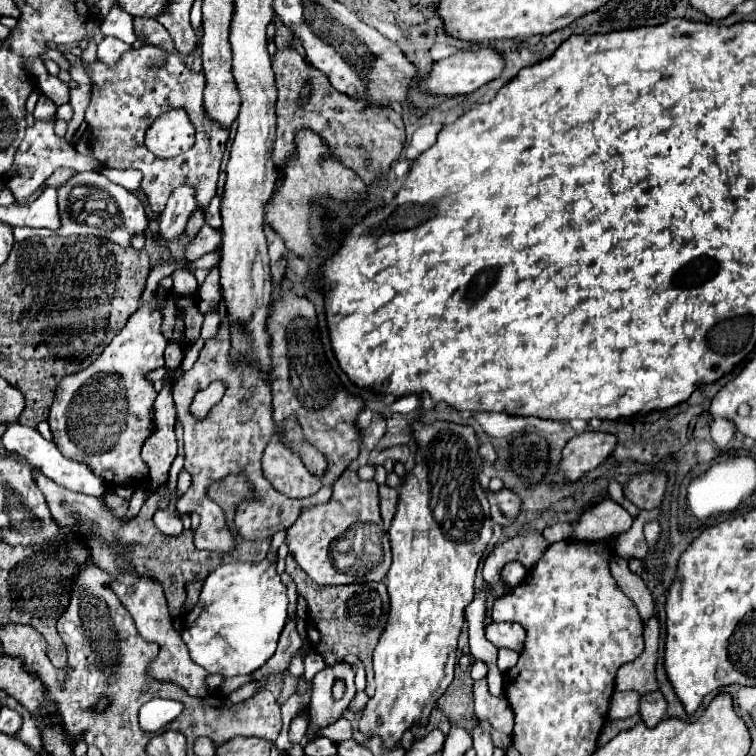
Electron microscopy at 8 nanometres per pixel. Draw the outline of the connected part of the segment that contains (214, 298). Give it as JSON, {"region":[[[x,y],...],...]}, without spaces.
{"region":[[[214,267],[210,271],[210,275],[206,277],[206,281],[202,283],[202,287],[198,289],[198,297],[200,297],[200,311],[206,313],[210,305],[216,305],[220,301],[220,273],[218,273],[218,267]]]}

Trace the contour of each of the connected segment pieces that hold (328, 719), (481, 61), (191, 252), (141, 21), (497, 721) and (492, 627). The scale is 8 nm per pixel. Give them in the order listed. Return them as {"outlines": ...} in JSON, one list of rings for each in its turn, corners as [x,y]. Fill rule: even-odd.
{"outlines":[[[[340,661],[334,667],[326,667],[314,677],[314,691],[310,701],[310,725],[306,731],[308,741],[314,741],[320,737],[320,731],[328,725],[332,725],[342,713],[348,709],[348,703],[356,695],[354,685],[354,665]],[[336,679],[346,681],[346,693],[340,701],[332,699],[332,683]]],[[[492,47],[466,49],[466,51],[458,51],[452,57],[436,61],[428,79],[422,81],[420,89],[436,95],[468,95],[468,93],[474,93],[478,87],[490,83],[492,79],[498,79],[502,71],[504,71],[504,55],[500,51]]],[[[204,225],[200,229],[200,233],[196,235],[196,239],[188,243],[188,247],[186,247],[186,259],[188,261],[196,261],[196,259],[200,259],[206,253],[216,251],[218,247],[220,247],[220,231],[214,229],[214,227],[210,227],[210,225]]],[[[134,17],[134,31],[136,35],[144,35],[150,45],[160,47],[165,51],[174,49],[174,43],[168,31],[155,19]]],[[[486,678],[474,683],[474,703],[478,719],[488,719],[494,729],[512,735],[514,714],[510,707],[507,709],[509,705],[506,700],[490,695]]],[[[490,623],[486,627],[486,637],[496,647],[508,647],[514,651],[522,651],[526,629],[520,623]]]]}

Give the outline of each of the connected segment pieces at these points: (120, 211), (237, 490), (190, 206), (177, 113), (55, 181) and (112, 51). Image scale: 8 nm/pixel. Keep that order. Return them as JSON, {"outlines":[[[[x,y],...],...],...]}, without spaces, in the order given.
{"outlines":[[[[84,171],[76,173],[68,183],[58,189],[60,217],[64,227],[60,231],[44,231],[44,228],[16,227],[13,229],[15,242],[21,242],[33,237],[45,238],[48,235],[96,235],[118,243],[120,247],[130,247],[134,235],[146,233],[148,219],[142,203],[120,185],[110,183],[100,171]]],[[[228,475],[208,488],[207,496],[222,508],[228,528],[234,533],[234,511],[248,497],[248,481],[238,475]]],[[[178,187],[168,199],[164,213],[160,215],[160,237],[168,243],[180,241],[192,211],[196,211],[196,199],[192,187]]],[[[172,109],[152,127],[146,135],[146,147],[158,157],[174,157],[188,151],[194,143],[194,125],[190,123],[184,109]]],[[[59,168],[57,169],[45,182],[46,188],[55,187],[57,188],[59,185],[67,181],[71,176],[75,174],[75,171],[68,168]]],[[[104,37],[102,43],[98,45],[98,61],[108,69],[114,69],[122,61],[122,55],[130,49],[132,49],[130,45],[122,43],[116,37]]]]}

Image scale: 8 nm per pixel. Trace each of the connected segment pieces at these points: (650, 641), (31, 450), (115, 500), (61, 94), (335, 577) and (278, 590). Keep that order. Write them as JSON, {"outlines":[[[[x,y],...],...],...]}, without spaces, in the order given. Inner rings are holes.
{"outlines":[[[[656,617],[648,619],[644,623],[644,651],[638,659],[622,665],[616,675],[616,691],[638,691],[638,693],[650,693],[658,691],[656,681],[656,661],[658,661],[658,621]]],[[[10,425],[8,431],[2,435],[2,445],[8,447],[10,451],[18,451],[20,455],[24,455],[30,463],[38,465],[40,471],[48,477],[48,479],[54,479],[54,483],[70,489],[70,491],[78,491],[78,493],[84,493],[84,495],[92,495],[92,497],[102,497],[102,493],[106,491],[106,485],[102,483],[102,479],[86,465],[86,463],[78,463],[78,461],[72,461],[72,459],[66,459],[58,447],[52,443],[52,441],[46,441],[36,429],[30,429],[30,427],[22,427],[22,425]]],[[[116,493],[114,495],[110,495],[110,497],[106,497],[104,499],[104,503],[108,505],[108,507],[112,507],[112,511],[116,511],[116,515],[120,515],[120,517],[124,517],[126,515],[126,511],[128,511],[128,499],[122,499],[122,497],[118,497]]],[[[36,63],[36,67],[32,67],[32,71],[36,71],[36,83],[38,83],[40,91],[44,89],[42,93],[44,93],[46,97],[50,97],[56,105],[68,103],[68,85],[62,83],[58,77],[52,77],[52,75],[46,71],[44,63]]],[[[346,469],[332,485],[332,497],[326,503],[304,509],[296,523],[288,529],[288,549],[294,553],[298,565],[308,573],[308,577],[320,585],[350,585],[350,583],[380,583],[392,563],[388,533],[382,527],[378,509],[378,485],[376,481],[362,481],[356,477],[354,469]]],[[[278,559],[260,563],[230,561],[204,579],[200,601],[186,615],[182,629],[182,639],[194,663],[208,673],[234,677],[254,673],[276,653],[276,643],[288,617],[286,585],[276,571],[276,563]]]]}

